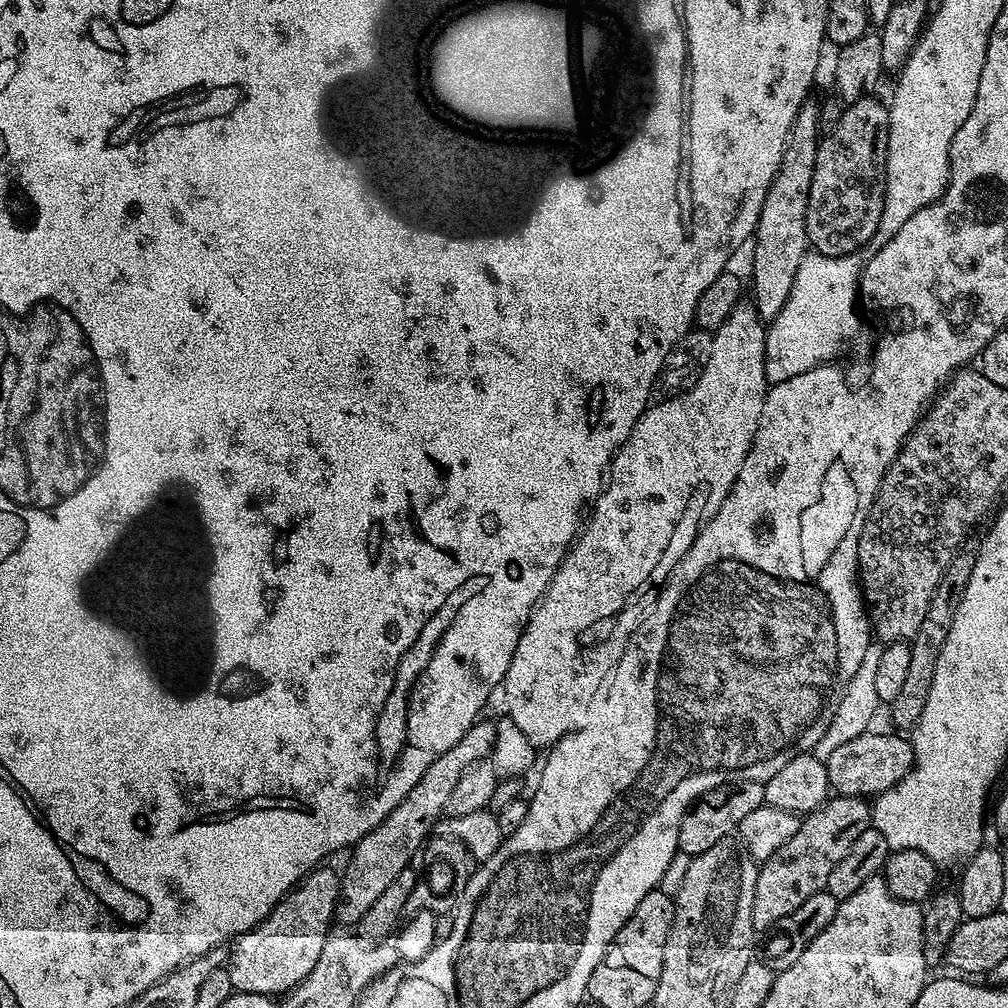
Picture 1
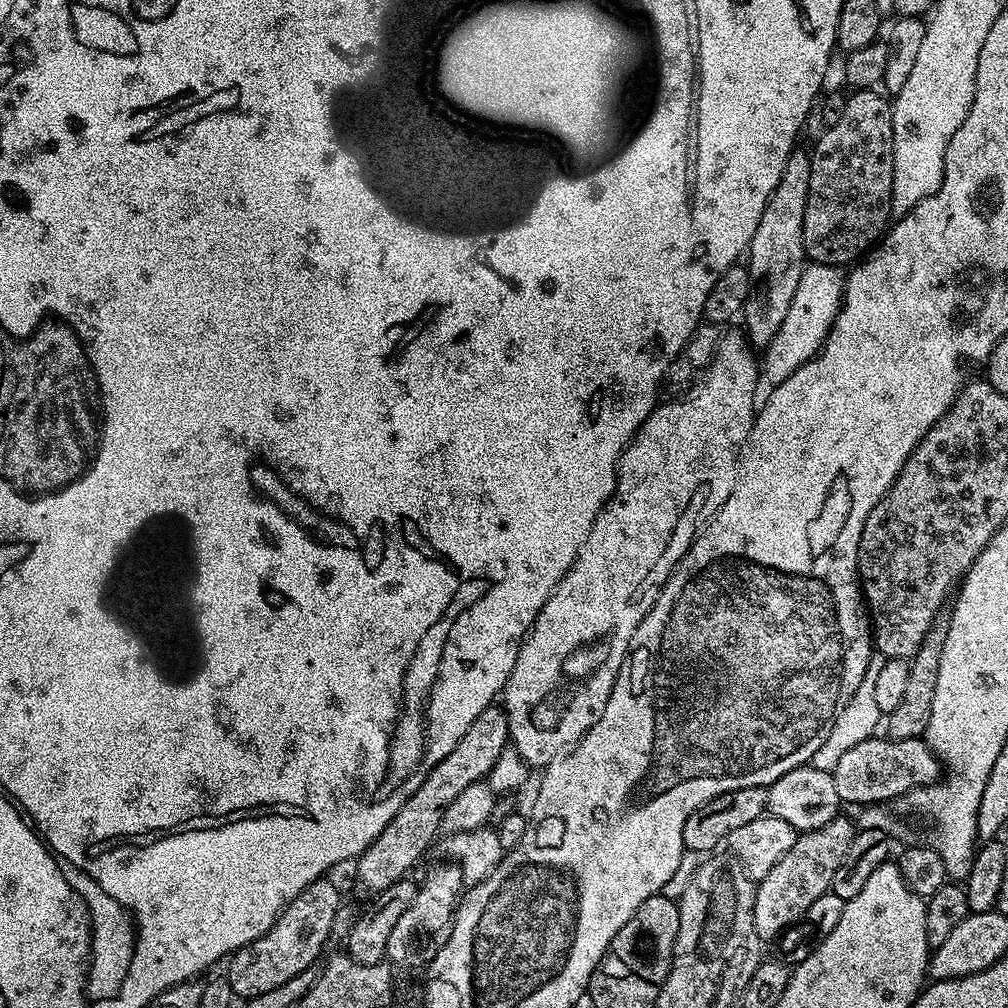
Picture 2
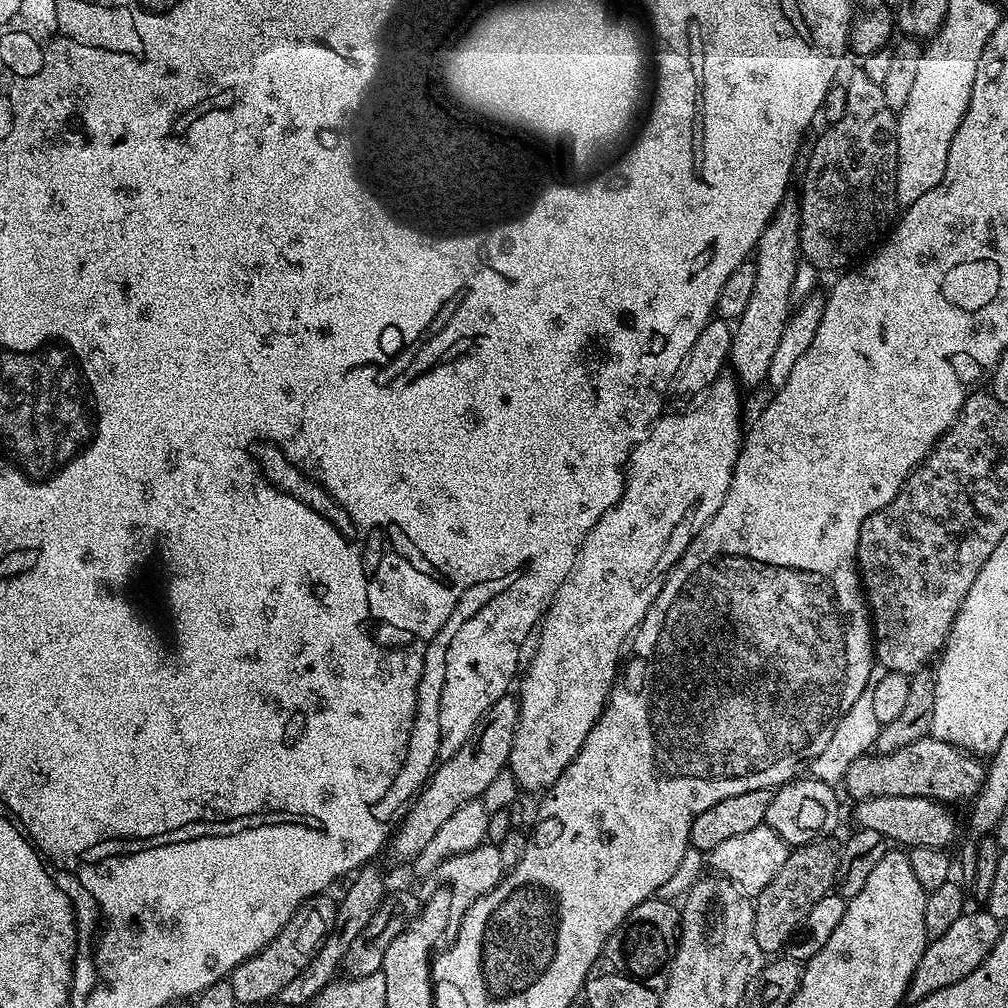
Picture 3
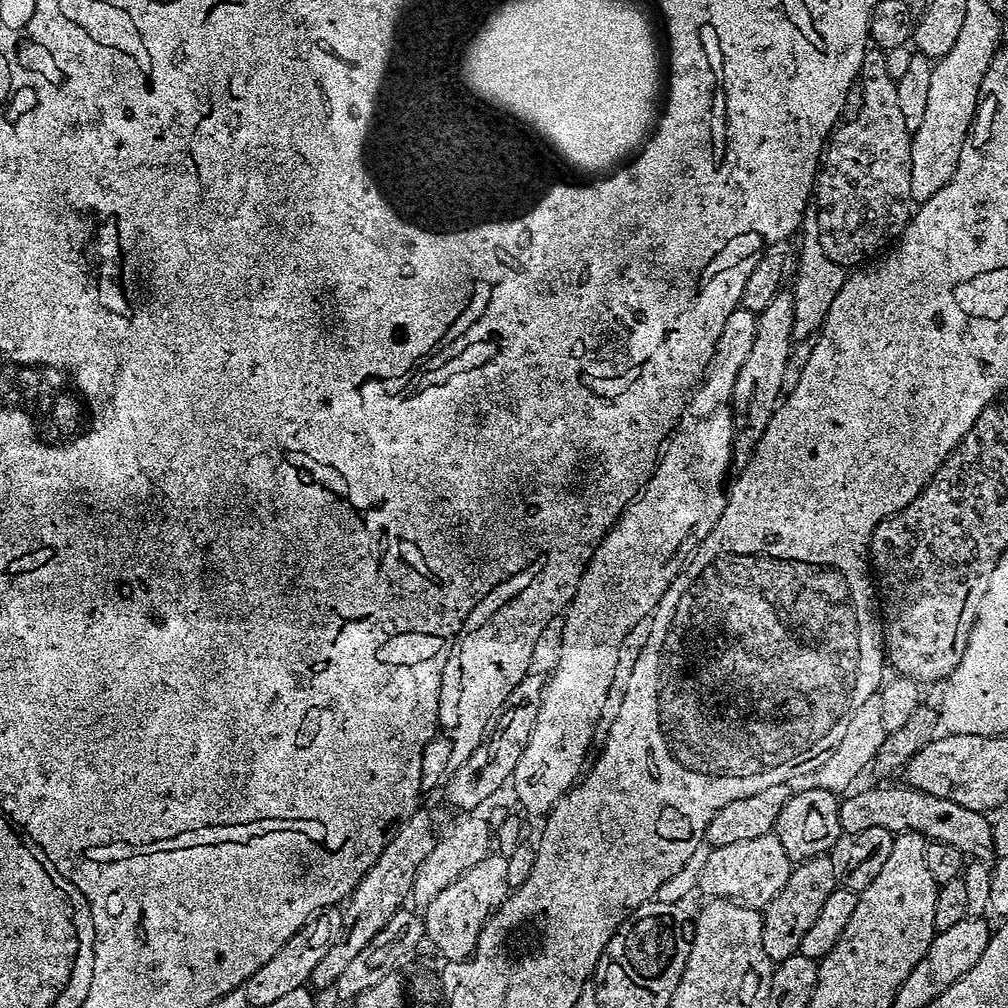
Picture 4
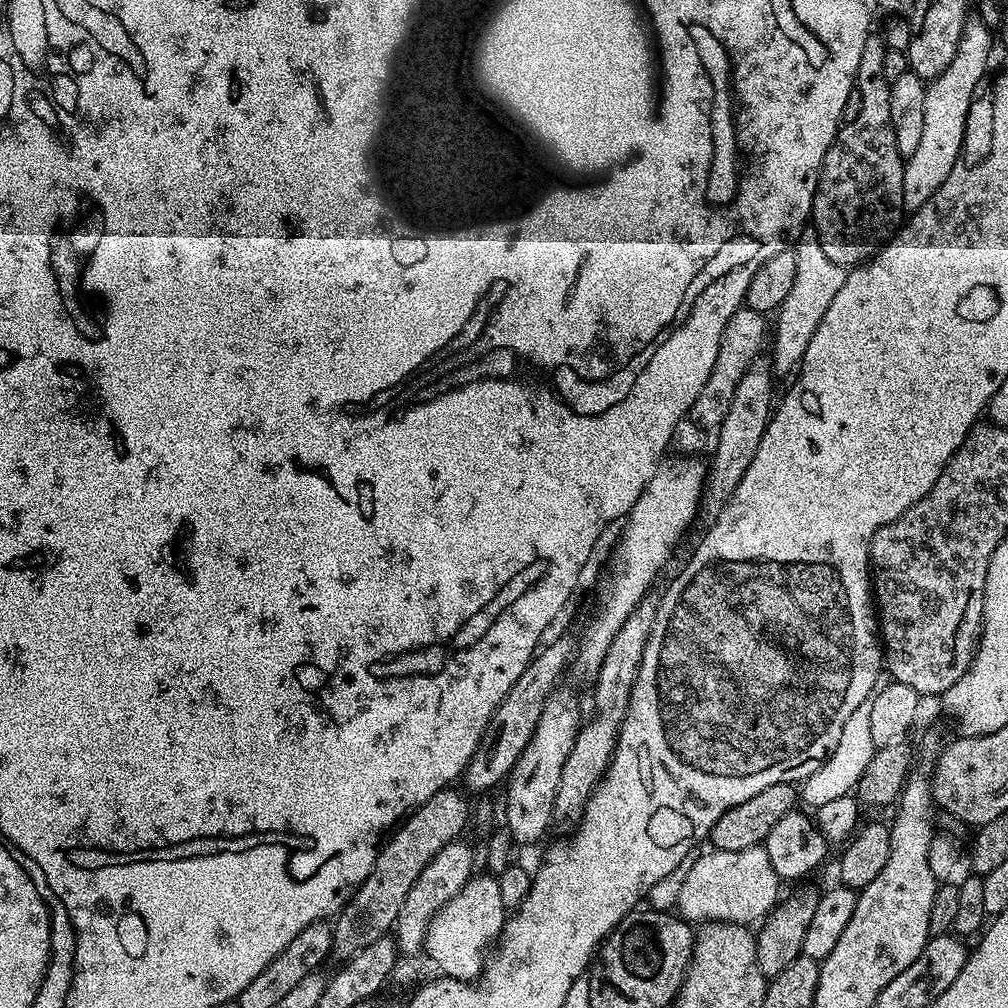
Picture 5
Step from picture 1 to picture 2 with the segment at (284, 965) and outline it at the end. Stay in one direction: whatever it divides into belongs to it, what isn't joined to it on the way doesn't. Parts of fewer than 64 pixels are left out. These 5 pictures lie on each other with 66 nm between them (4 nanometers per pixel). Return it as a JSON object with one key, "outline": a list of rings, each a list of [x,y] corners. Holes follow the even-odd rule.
{"outline":[[[321,878],[306,886],[302,894],[284,907],[274,926],[270,926],[262,938],[232,953],[227,961],[226,979],[232,987],[233,997],[251,998],[266,994],[266,990],[275,990],[282,986],[282,982],[290,982],[294,974],[302,974],[302,970],[317,963],[324,943],[332,936],[334,918],[342,907],[340,892],[330,881]]]}

